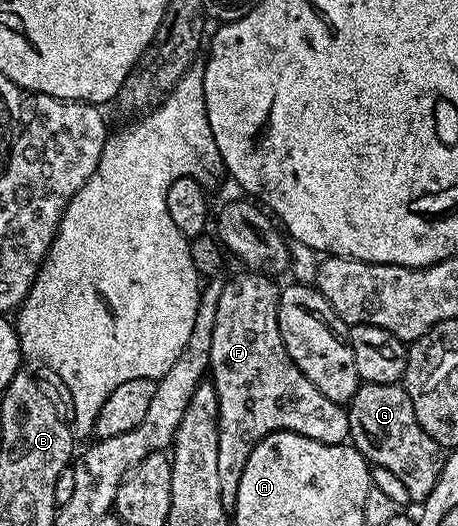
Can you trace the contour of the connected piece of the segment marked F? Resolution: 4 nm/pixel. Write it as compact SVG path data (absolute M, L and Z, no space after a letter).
M242 270L239 276L232 277L230 281L227 279L223 283L220 302L216 306L216 326L212 330L212 354L210 355L208 376L218 395L218 449L216 450L216 467L220 470L220 498L227 510L233 509L236 502L236 490L240 486L240 474L248 462L248 454L252 454L255 446L266 436L271 436L273 432L295 432L296 434L307 436L316 442L324 442L325 444L345 444L350 439L350 427L348 426L348 418L346 417L347 409L343 405L324 398L324 394L320 394L320 390L316 390L316 386L312 386L312 382L308 382L308 378L304 378L304 374L294 365L292 358L288 358L288 350L284 350L284 338L280 338L280 322L278 321L278 293L280 288L279 285L276 286L274 283L275 281L265 274Z

